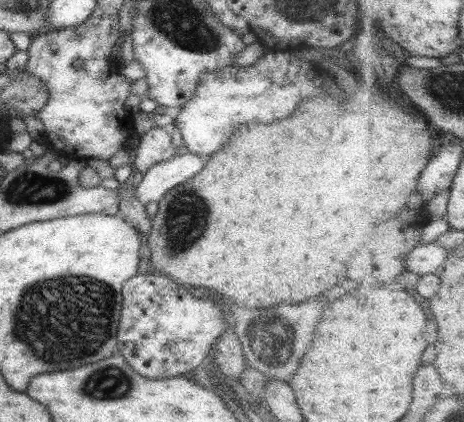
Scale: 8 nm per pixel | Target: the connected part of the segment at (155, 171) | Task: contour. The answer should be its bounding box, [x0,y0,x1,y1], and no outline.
[135,152,204,202]

